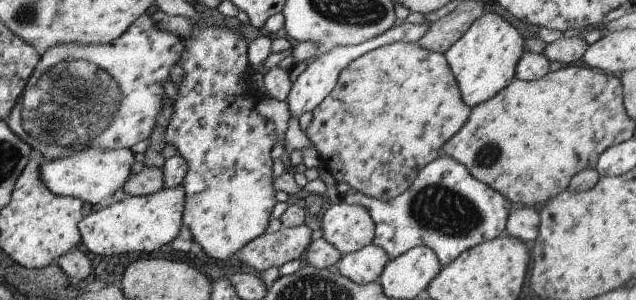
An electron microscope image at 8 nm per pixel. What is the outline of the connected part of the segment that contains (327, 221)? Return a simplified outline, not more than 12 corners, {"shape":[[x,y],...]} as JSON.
{"shape":[[342,199],[321,219],[322,238],[342,255],[372,243],[365,208]]}

